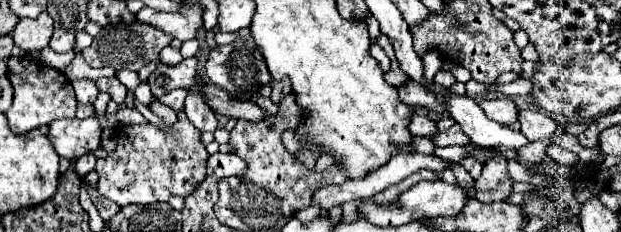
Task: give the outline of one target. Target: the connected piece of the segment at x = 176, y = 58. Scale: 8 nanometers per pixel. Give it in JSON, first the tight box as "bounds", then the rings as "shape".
{"bounds":[160,46,182,64],"shape":[[[166,46],[166,48],[160,52],[160,58],[162,58],[162,62],[166,62],[166,64],[182,62],[182,54],[180,54],[180,50],[176,50],[176,48],[172,48],[172,46]]]}

